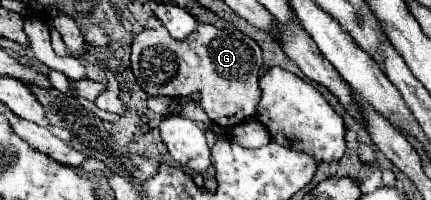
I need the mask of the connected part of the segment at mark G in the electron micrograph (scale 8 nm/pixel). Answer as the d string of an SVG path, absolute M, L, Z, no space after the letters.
M200 23L188 39L174 41L164 27L144 29L132 37L130 61L138 85L148 95L186 97L200 93L204 111L210 121L220 127L234 127L256 113L260 101L258 75L262 69L262 51L254 39L240 31Z

